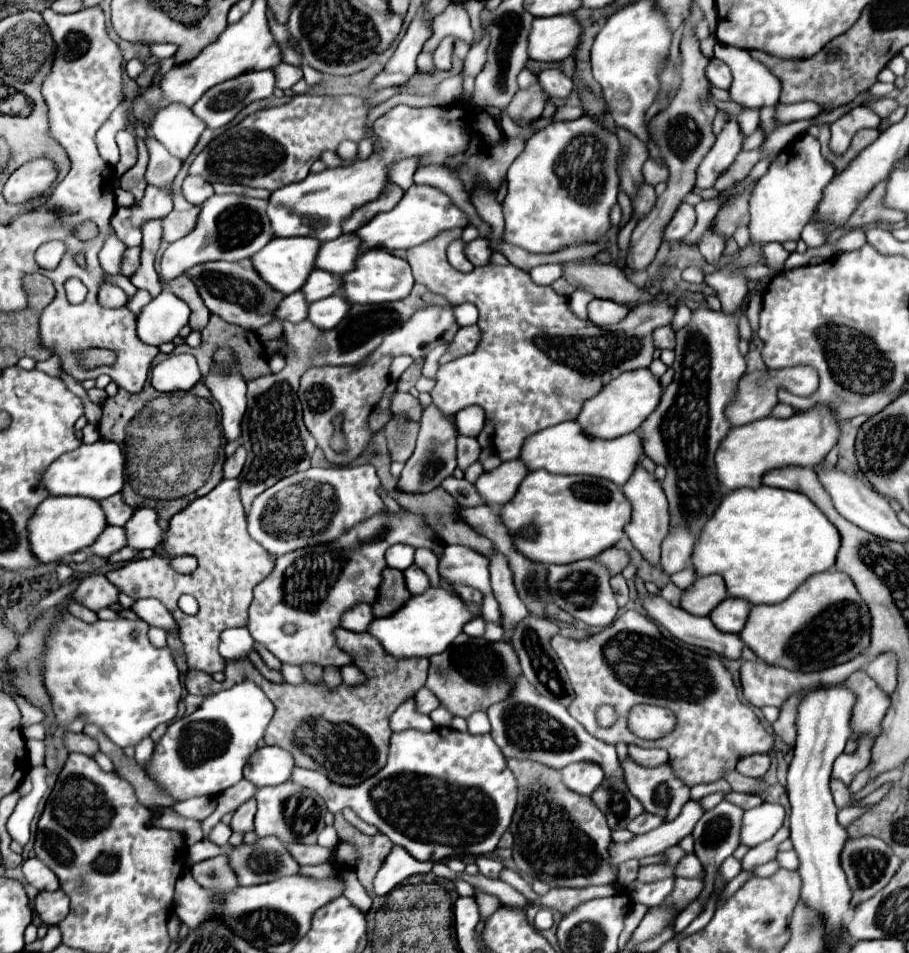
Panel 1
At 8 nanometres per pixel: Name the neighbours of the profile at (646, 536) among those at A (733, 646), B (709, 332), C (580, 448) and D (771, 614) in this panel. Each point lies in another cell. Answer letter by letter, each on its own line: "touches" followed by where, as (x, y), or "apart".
A: apart
B: touches (667, 504)
C: touches (630, 477)
D: apart

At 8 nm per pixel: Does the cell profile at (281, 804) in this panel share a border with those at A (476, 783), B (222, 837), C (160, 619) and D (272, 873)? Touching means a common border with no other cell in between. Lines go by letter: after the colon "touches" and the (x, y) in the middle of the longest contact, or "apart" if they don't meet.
A: touches (314, 790)
B: apart
C: apart
D: touches (275, 837)

